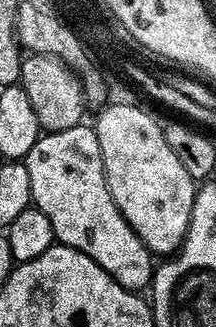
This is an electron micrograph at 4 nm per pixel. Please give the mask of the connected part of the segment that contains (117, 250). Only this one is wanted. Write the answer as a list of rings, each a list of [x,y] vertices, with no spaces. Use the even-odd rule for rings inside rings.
[[[79,125],[64,129],[63,132],[45,132],[38,136],[36,145],[28,149],[24,160],[28,169],[28,178],[32,181],[32,203],[39,207],[52,221],[55,240],[63,247],[71,247],[96,261],[104,273],[112,276],[124,289],[142,293],[149,288],[156,266],[155,256],[136,237],[132,225],[124,221],[116,201],[112,201],[112,193],[108,189],[108,181],[104,173],[104,161],[100,153],[100,141],[96,137],[93,126]]]

